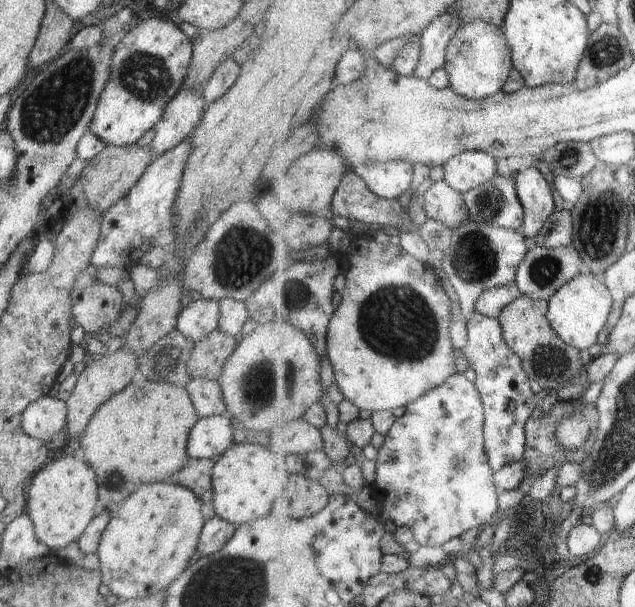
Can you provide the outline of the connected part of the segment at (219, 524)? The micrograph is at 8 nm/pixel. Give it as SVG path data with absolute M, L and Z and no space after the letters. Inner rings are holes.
M217 516L207 519L199 536L197 554L203 557L219 552L233 536L236 528L235 524Z

